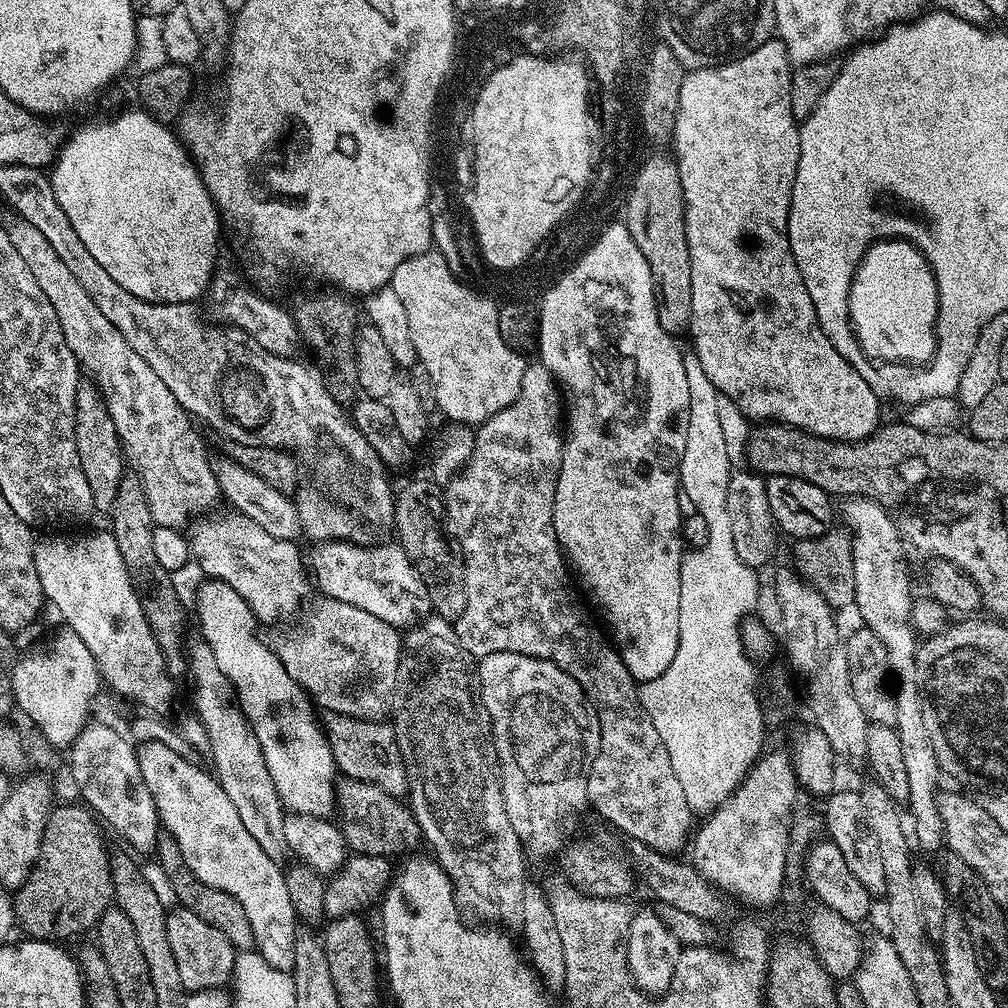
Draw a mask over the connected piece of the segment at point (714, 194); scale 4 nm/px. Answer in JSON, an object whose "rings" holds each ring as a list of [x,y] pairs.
{"rings":[[[779,38],[758,46],[756,56],[738,60],[740,64],[703,72],[694,69],[682,82],[684,105],[678,109],[676,140],[690,246],[690,348],[721,397],[733,400],[752,422],[788,424],[831,440],[864,440],[881,427],[881,397],[822,334],[790,250],[788,215],[800,157],[800,130],[791,113],[794,65]]]}

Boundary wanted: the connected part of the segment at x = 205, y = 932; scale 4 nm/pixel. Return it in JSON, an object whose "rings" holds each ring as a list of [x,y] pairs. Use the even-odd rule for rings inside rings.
{"rings":[[[176,906],[168,912],[166,922],[166,942],[170,942],[170,950],[174,950],[174,962],[178,965],[178,975],[182,977],[185,992],[201,992],[207,988],[224,988],[232,979],[232,971],[236,965],[238,950],[210,922],[202,922],[198,914],[189,908]]]}

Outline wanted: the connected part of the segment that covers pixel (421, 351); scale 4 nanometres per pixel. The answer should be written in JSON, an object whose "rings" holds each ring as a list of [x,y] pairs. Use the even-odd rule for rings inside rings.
{"rings":[[[429,250],[406,258],[398,266],[398,270],[394,270],[392,275],[392,283],[390,285],[394,290],[394,294],[398,294],[399,300],[402,301],[402,307],[406,309],[406,319],[410,321],[410,335],[414,340],[414,350],[416,351],[416,358],[419,364],[424,366],[429,371],[430,381],[434,386],[434,394],[437,396],[437,409],[440,412],[444,411],[449,421],[458,424],[467,424],[469,426],[479,426],[485,420],[489,420],[494,414],[498,414],[498,410],[502,410],[506,406],[510,406],[510,402],[514,402],[514,398],[518,398],[518,390],[522,390],[522,374],[526,367],[526,360],[523,360],[521,353],[507,345],[503,341],[502,334],[499,333],[498,318],[500,313],[497,305],[492,305],[487,295],[475,292],[465,281],[457,279],[454,273],[451,272],[450,267],[446,264],[446,258],[442,256],[437,250]]]}

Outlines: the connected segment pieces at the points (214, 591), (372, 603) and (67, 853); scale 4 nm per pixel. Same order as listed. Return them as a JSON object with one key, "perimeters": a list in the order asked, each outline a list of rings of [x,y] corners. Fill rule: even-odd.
{"perimeters":[[[[208,578],[203,582],[205,584],[196,592],[196,616],[200,619],[203,641],[214,650],[214,658],[218,658],[222,674],[226,674],[226,678],[232,683],[232,691],[244,711],[244,717],[252,723],[258,746],[262,748],[262,758],[266,758],[266,770],[270,770],[270,778],[274,782],[274,790],[281,804],[289,813],[331,817],[336,807],[338,769],[318,716],[316,720],[317,709],[313,701],[308,693],[294,682],[294,678],[286,674],[286,666],[282,666],[275,651],[260,641],[260,636],[256,633],[258,621],[242,594],[238,594],[238,590],[234,590],[222,580]]],[[[346,540],[321,543],[320,552],[314,553],[312,560],[310,556],[314,580],[320,583],[324,591],[321,593],[327,599],[350,602],[358,606],[358,610],[366,610],[366,614],[374,614],[374,618],[382,618],[382,622],[398,630],[407,630],[432,612],[430,594],[426,590],[426,582],[422,582],[418,570],[399,543],[384,543],[367,546]]],[[[80,802],[75,803],[64,804],[61,808],[60,805],[53,807],[46,822],[36,865],[28,875],[28,880],[14,892],[12,905],[16,911],[16,923],[21,929],[24,927],[28,931],[25,933],[29,937],[38,940],[64,942],[67,936],[91,933],[114,900],[110,848],[104,845],[104,836],[100,833],[101,825],[91,808]]]]}

